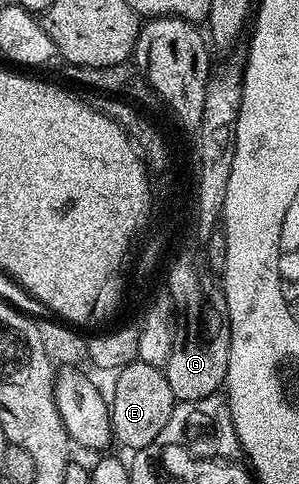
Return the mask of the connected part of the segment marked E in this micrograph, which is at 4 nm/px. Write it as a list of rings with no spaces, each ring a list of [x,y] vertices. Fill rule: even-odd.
[[[141,361],[127,363],[116,374],[115,395],[108,401],[110,409],[110,430],[113,438],[131,452],[145,447],[153,448],[158,443],[160,429],[168,425],[175,405],[174,394],[161,367],[153,367]]]

